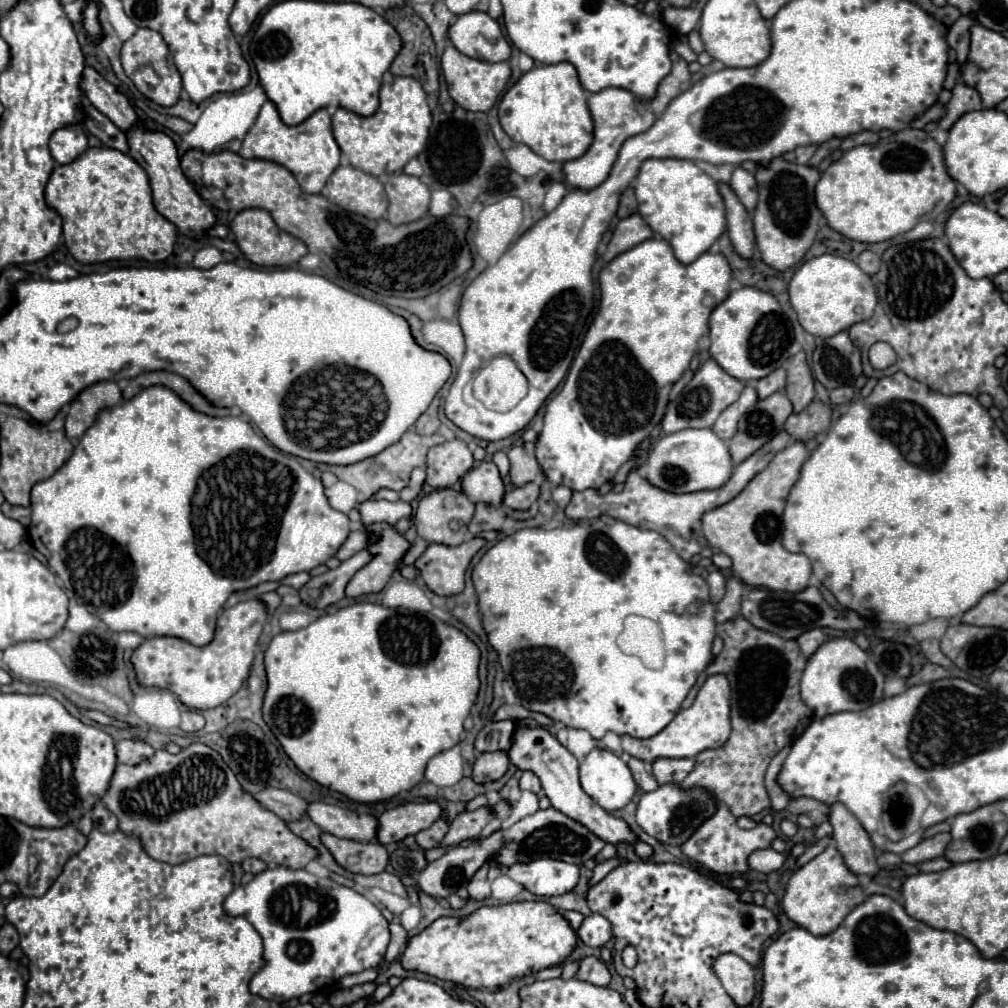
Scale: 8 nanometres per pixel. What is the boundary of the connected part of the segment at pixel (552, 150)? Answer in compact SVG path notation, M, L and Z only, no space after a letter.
M570 62L552 66L534 66L502 96L500 124L518 144L528 146L550 162L568 162L580 158L592 144L592 118L586 106L586 90L580 86L578 72Z

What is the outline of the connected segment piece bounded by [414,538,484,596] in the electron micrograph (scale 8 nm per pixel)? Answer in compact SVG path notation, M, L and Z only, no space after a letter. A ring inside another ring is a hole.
M472 538L460 546L430 544L414 562L426 586L438 596L454 596L464 590L464 574L472 556L484 546L482 538Z

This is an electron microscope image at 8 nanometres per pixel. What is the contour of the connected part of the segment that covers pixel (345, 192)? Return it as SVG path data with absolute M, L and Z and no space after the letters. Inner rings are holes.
M338 166L326 184L328 200L348 212L366 216L370 220L380 220L386 214L388 198L384 194L382 182L356 170L352 166Z

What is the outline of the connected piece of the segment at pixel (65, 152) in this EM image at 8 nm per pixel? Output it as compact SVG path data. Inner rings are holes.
M80 124L60 128L50 138L50 152L58 164L70 164L88 150L88 140Z

